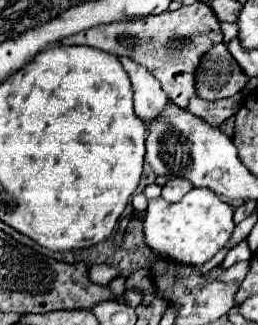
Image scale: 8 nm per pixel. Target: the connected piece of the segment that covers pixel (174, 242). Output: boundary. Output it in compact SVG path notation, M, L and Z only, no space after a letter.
M191 189L179 203L151 199L145 217L145 245L183 265L203 265L229 243L235 231L233 213L235 207L209 189Z

